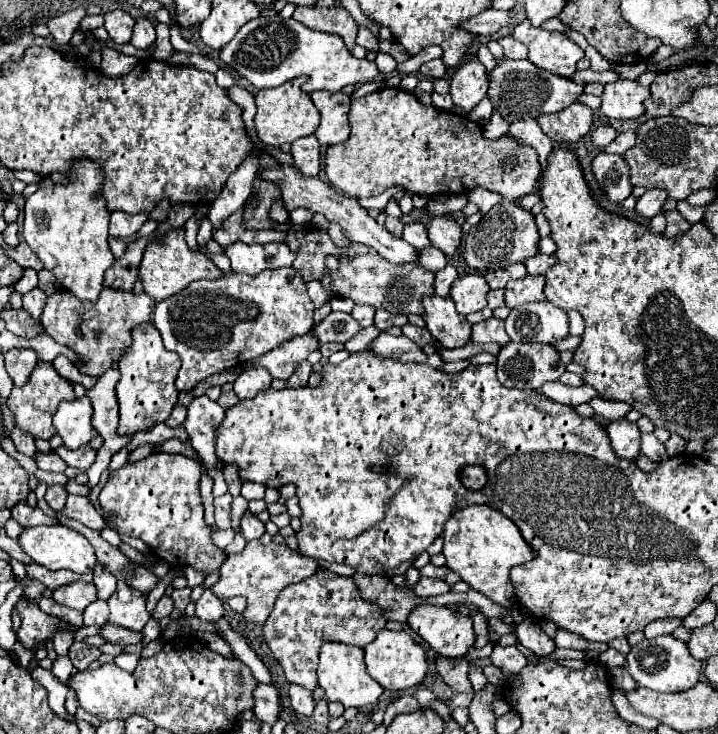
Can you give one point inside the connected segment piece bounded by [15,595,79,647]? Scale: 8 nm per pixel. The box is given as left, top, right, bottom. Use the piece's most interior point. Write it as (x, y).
(36, 625)

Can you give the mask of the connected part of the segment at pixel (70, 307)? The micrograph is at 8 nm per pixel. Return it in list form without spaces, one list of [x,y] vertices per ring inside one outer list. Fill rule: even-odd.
[[[105,287],[97,303],[83,303],[83,301],[77,301],[77,297],[71,295],[69,291],[59,289],[47,297],[47,305],[41,315],[41,325],[55,341],[71,347],[83,357],[85,365],[79,367],[81,373],[99,377],[103,375],[103,371],[113,367],[121,359],[125,349],[131,345],[131,329],[145,321],[151,321],[153,307],[155,307],[155,301],[145,293],[135,297],[133,291],[121,293]],[[77,325],[81,327],[83,337],[75,335]],[[95,333],[99,333],[99,337]]]

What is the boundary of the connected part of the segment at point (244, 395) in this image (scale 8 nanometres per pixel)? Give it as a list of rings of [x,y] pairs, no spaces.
[[[257,367],[257,369],[245,369],[237,379],[235,379],[235,393],[239,395],[239,399],[251,399],[255,397],[259,391],[265,391],[271,387],[271,375]]]

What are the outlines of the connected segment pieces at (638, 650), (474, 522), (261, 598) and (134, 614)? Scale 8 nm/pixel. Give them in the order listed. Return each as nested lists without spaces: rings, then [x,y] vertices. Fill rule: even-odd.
[[[661,635],[655,639],[643,639],[639,645],[631,647],[631,653],[627,655],[627,671],[641,687],[649,687],[653,691],[665,691],[665,693],[677,693],[687,691],[699,681],[701,673],[701,661],[697,661],[689,649],[687,643],[673,637],[673,635]]]
[[[463,507],[463,511],[455,511],[443,525],[443,555],[447,559],[447,567],[461,575],[471,589],[481,591],[485,597],[495,601],[497,605],[509,607],[513,603],[513,585],[509,579],[509,569],[513,565],[525,563],[531,559],[531,549],[523,541],[517,525],[505,517],[501,511],[493,507]]]
[[[249,541],[241,553],[227,555],[219,581],[211,587],[211,591],[219,599],[229,599],[235,595],[241,595],[247,599],[247,607],[243,611],[243,617],[253,623],[265,623],[269,613],[273,611],[273,603],[283,591],[283,587],[289,587],[293,583],[299,583],[307,577],[311,577],[317,571],[317,561],[307,559],[303,555],[293,553],[287,543],[275,543],[271,541],[269,545],[261,545],[259,541]]]
[[[118,581],[117,591],[109,597],[109,621],[131,631],[141,631],[151,615],[145,609],[145,597],[139,589]],[[143,621],[143,623],[135,623]]]

